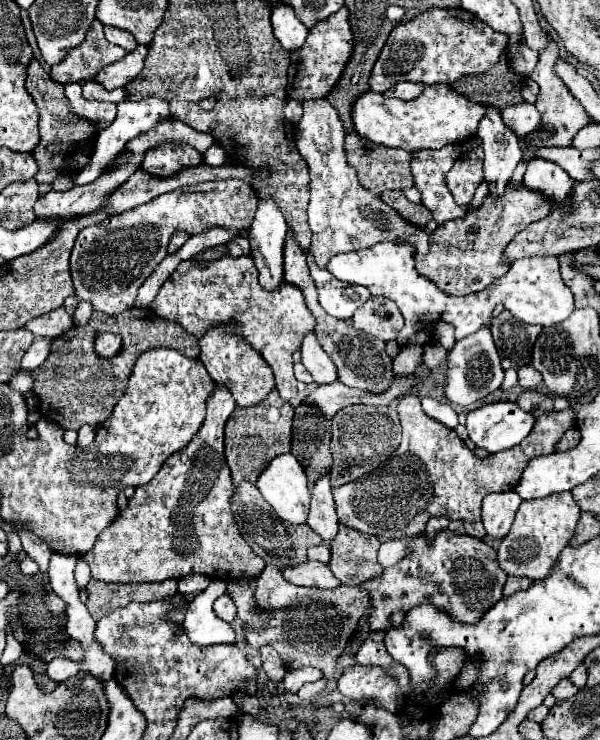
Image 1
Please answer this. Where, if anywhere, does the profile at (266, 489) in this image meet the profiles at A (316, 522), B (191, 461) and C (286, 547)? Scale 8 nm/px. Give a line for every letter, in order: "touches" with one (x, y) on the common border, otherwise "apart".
A: touches (309, 506)
B: apart
C: touches (273, 508)

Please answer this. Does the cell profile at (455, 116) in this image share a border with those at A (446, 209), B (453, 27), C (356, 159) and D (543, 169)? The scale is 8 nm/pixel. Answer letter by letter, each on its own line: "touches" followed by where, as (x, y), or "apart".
A: touches (436, 149)
B: touches (438, 82)
C: touches (380, 143)
D: apart

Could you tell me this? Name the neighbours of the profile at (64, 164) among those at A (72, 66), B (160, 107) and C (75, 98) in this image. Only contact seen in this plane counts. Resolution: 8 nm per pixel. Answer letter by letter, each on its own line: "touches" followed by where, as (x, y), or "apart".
A: touches (55, 80)
B: touches (90, 155)
C: touches (76, 112)

